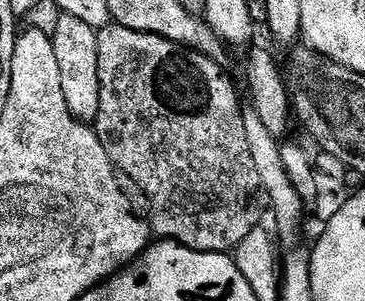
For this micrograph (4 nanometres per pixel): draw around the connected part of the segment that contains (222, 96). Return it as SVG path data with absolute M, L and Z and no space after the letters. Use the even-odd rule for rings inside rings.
M111 24L98 30L98 51L100 52L100 78L102 92L100 108L96 119L96 129L106 144L106 151L115 167L125 176L131 177L139 186L145 201L150 201L152 230L159 239L181 242L193 250L217 250L219 252L233 251L248 236L248 232L259 229L264 210L264 191L260 172L256 168L256 160L252 156L252 144L249 143L248 120L242 115L242 102L238 99L238 90L232 79L226 75L226 70L214 58L202 54L201 49L182 46L179 42L160 34L149 34L133 30L127 26Z

